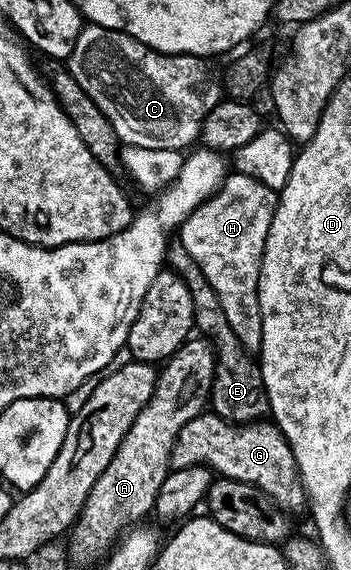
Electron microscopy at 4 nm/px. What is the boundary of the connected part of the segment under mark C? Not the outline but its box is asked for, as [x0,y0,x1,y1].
[68,23,224,150]

